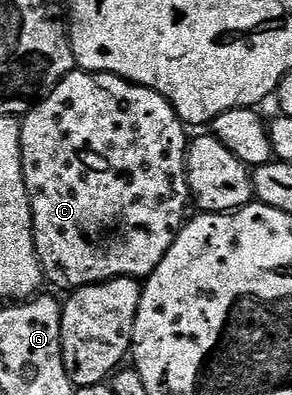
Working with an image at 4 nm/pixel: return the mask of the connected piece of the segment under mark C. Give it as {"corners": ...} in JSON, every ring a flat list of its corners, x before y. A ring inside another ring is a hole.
{"corners":[[72,70,72,71,71,71,71,72,70,72,70,73,69,73,69,75,68,75,68,76,67,76,67,77,66,77,66,78,65,78,65,79,63,79,63,80,62,80,62,82,60,82,60,83,59,83,59,84,58,84,58,86,57,86,57,87,55,87,55,89,54,89,54,90,52,90,52,92,51,92,51,93,50,93,50,94,48,94,48,96,46,96,46,98,44,98,44,100,43,100,43,101,42,101,42,102,41,102,41,103,39,103,39,105,38,105,38,106,36,106,36,108,34,108,34,110,33,110,33,111,32,111,32,112,29,112,29,113,27,113,27,115,26,115,26,116,24,116,24,117,22,117,22,120,21,120,21,127,20,127,20,129,19,129,19,133,20,133,20,134,21,134,21,162,22,162,22,163,23,163,23,177,24,177,24,178,25,178,25,186,26,186,26,187,27,187,27,193,28,193,28,194,29,194,29,198,30,198,30,199,31,199,31,221,32,221,32,222,33,222,33,226,34,226,34,227,35,227,35,249,36,249,36,250,37,250,37,254,38,254,38,255,39,255,39,261,40,261,40,262,41,262,41,266,42,266,42,267,43,267,43,274,44,274,44,277,45,277,45,280,46,280,46,283,47,283,47,284,48,284,48,285,50,285,50,284,56,284,56,286,57,286,57,287,59,287,59,288,67,288,67,289,66,289,66,290,74,290,74,289,76,289,76,288,84,288,84,287,85,287,85,286,89,286,89,285,90,285,90,284,100,284,100,282,102,282,102,280,116,280,116,279,117,279,117,277,118,277,118,276,130,276,130,277,132,277,132,278,146,278,146,277,148,277,148,276,150,276,150,275,151,275,151,272,152,272,152,271,153,271,153,270,154,270,154,268,156,268,156,267,157,267,157,265,158,265,158,264,159,264,159,263,160,263,160,262,161,262,161,258,165,258,165,254,166,254,166,253,167,253,167,251,168,251,168,250,169,250,169,246,173,246,173,242,174,242,174,241,175,241,175,239,176,239,176,238,177,238,177,234,178,234,178,233,179,233,179,229,180,229,180,228,182,228,182,227,183,227,183,225,184,225,184,223,185,223,185,217,186,217,186,216,187,216,187,215,188,215,188,213,187,213,187,214,186,214,186,212,187,212,187,204,188,204,188,208,189,208,189,201,190,201,190,200,191,200,191,191,190,191,190,190,189,190,189,182,188,182,188,181,187,181,187,146,188,146,188,143,189,143,189,135,188,135,188,136,187,136,187,132,186,132,186,131,187,131,187,132,188,132,188,129,187,129,187,128,186,128,186,127,185,127,185,125,184,125,184,122,183,122,183,120,182,120,182,119,181,119,181,117,180,117,180,116,178,116,178,115,177,115,177,113,176,113,176,112,175,112,175,111,174,111,174,110,173,110,173,106,172,106,172,105,171,105,171,104,170,104,170,103,169,103,169,102,168,102,168,100,167,100,167,99,165,99,165,97,164,97,164,96,162,96,162,95,161,95,161,94,157,94,157,93,156,93,156,92,154,92,154,91,153,91,153,90,149,90,149,89,148,89,148,88,142,88,142,86,140,86,140,84,131,84,131,83,130,83,130,82,129,82,129,81,128,81,128,80,122,80,122,78,120,78,120,77,119,77,119,76,114,76,114,75,113,75,113,74,109,74,109,73,108,73,108,72,85,72,85,71,82,71,82,70]]}

